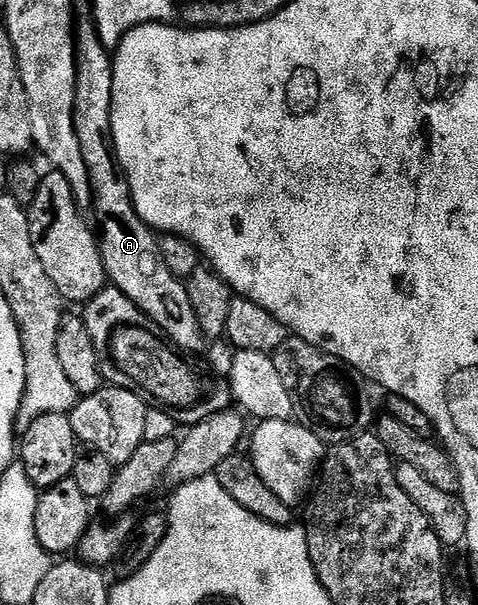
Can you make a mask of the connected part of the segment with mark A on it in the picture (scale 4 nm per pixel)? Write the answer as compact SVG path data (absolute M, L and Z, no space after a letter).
M80 16L75 27L75 62L77 95L73 123L77 143L81 143L81 159L85 159L85 167L89 171L93 210L95 209L96 215L99 216L99 248L103 251L103 266L110 284L121 290L176 350L187 355L199 352L202 354L205 338L201 331L201 323L197 323L193 303L189 303L186 284L175 277L173 271L169 271L169 267L165 267L156 230L148 227L141 215L137 215L127 177L115 159L115 144L111 130L115 63L112 50L99 40L99 33L90 16Z

